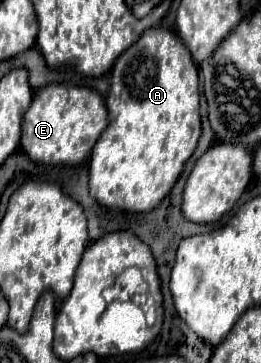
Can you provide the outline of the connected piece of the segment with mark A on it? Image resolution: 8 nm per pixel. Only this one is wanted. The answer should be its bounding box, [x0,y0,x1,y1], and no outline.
[89,28,201,212]

